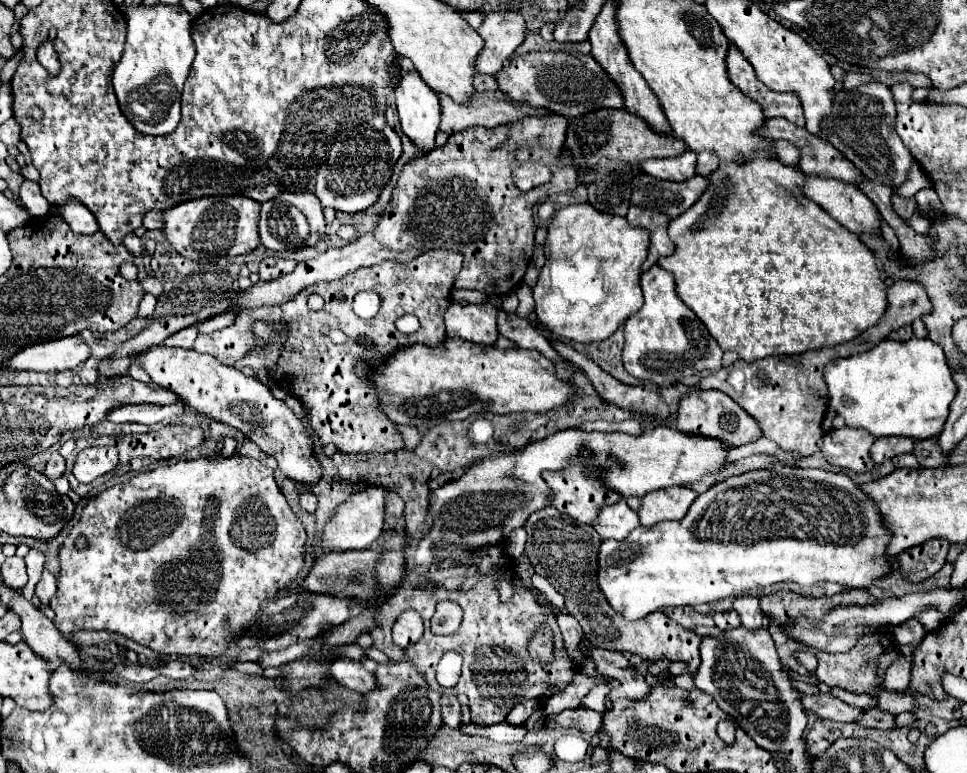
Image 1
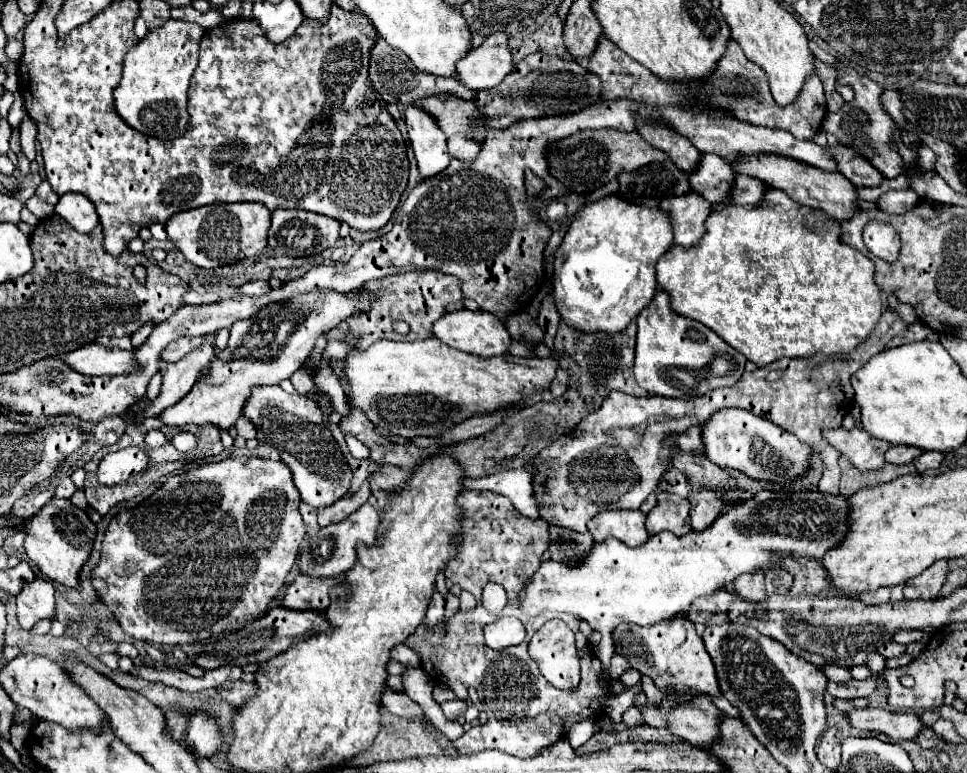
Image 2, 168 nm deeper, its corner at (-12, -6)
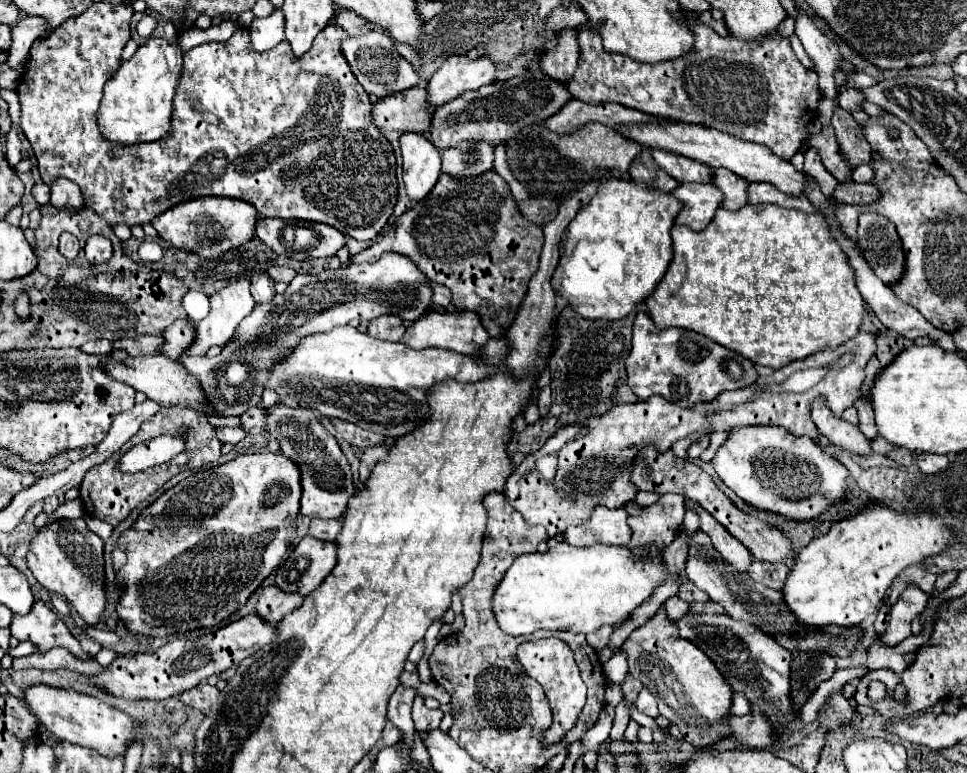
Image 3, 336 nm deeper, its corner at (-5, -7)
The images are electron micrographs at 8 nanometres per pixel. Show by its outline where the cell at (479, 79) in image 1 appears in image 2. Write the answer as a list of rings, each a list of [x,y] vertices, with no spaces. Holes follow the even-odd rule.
[[[379,38],[371,50],[369,78],[385,102],[389,102],[389,104],[393,102],[399,106],[413,104],[417,98],[427,98],[427,96],[435,96],[435,94],[453,94],[463,100],[471,100],[477,94],[477,90],[469,90],[465,84],[457,82],[455,78],[437,78],[433,74],[423,74],[421,70],[417,70],[413,66],[413,62],[401,50],[389,46],[383,38]]]

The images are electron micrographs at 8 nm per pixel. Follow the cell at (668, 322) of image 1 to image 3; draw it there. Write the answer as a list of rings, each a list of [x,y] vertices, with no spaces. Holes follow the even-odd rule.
[[[638,313],[634,321],[632,351],[626,359],[628,387],[640,401],[652,395],[660,395],[678,407],[694,407],[698,403],[710,403],[726,389],[744,389],[758,379],[754,363],[746,357],[714,343],[686,329],[658,331],[646,313]]]

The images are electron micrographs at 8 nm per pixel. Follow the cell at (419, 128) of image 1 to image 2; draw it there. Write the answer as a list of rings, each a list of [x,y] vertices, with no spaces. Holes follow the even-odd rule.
[[[409,104],[403,114],[421,178],[429,178],[445,170],[449,164],[447,136],[437,126],[437,120],[433,120],[431,114],[425,114],[425,110],[417,110],[413,104]]]

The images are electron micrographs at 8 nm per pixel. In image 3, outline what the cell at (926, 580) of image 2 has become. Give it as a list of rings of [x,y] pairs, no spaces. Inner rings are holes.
[[[908,585],[908,589],[902,593],[902,597],[892,607],[888,629],[878,637],[878,641],[882,641],[882,645],[886,645],[886,647],[896,647],[906,637],[910,637],[912,635],[910,621],[918,613],[924,611],[926,601],[928,601],[928,595],[924,591],[920,591],[914,585]]]

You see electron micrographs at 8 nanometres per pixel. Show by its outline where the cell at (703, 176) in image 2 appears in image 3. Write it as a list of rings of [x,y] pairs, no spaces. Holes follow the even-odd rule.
[[[716,169],[714,173],[714,185],[722,189],[724,193],[724,209],[738,211],[742,205],[746,205],[746,187],[750,185],[740,175],[728,171],[728,169]]]

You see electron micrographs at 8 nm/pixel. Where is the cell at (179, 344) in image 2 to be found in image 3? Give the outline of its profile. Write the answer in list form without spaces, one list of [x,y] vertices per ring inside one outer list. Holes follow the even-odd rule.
[[[140,335],[132,339],[116,339],[112,343],[112,349],[124,349],[128,355],[140,357],[140,355],[154,355],[160,343],[162,343],[160,335]]]

